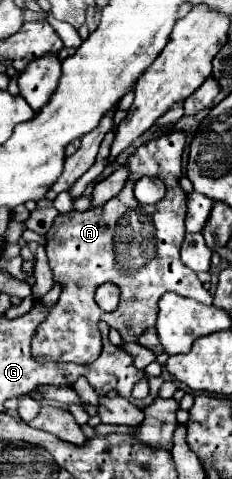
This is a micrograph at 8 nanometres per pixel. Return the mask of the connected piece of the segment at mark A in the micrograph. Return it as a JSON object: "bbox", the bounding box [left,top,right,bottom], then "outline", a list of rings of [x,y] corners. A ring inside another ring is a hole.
{"bbox":[31,131,213,365],"outline":[[[173,131],[173,133],[161,135],[159,139],[147,141],[145,145],[137,147],[133,155],[129,155],[129,159],[127,159],[129,179],[117,197],[113,197],[105,205],[93,207],[85,213],[73,211],[73,213],[57,215],[57,219],[53,221],[51,229],[45,235],[45,239],[47,239],[45,249],[47,249],[49,265],[51,265],[53,275],[55,275],[55,283],[63,285],[63,293],[61,293],[61,299],[51,307],[45,321],[41,321],[41,325],[37,327],[37,333],[35,333],[33,343],[31,343],[33,359],[51,361],[51,363],[81,363],[81,365],[93,363],[101,355],[101,347],[103,347],[101,331],[97,325],[99,321],[111,323],[111,327],[117,329],[125,341],[129,341],[129,343],[137,341],[145,329],[155,325],[157,311],[159,311],[157,303],[159,303],[161,295],[167,291],[197,299],[205,305],[213,303],[213,295],[203,287],[197,273],[191,271],[189,267],[185,267],[185,263],[181,261],[181,255],[179,255],[181,243],[185,239],[185,209],[187,209],[185,207],[187,193],[179,185],[179,179],[183,177],[183,165],[181,165],[183,149],[185,149],[185,133],[183,131]],[[143,175],[163,175],[163,183],[167,187],[167,193],[155,205],[143,205],[133,197],[133,185]],[[107,281],[115,283],[121,289],[121,303],[113,313],[99,309],[99,305],[93,299],[95,289]],[[125,323],[131,323],[131,329],[127,329]]]}

